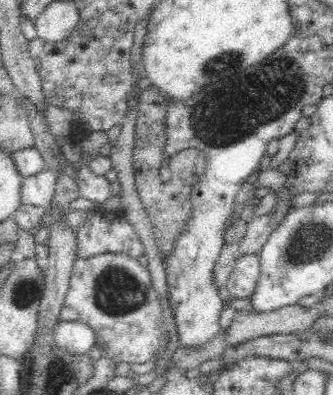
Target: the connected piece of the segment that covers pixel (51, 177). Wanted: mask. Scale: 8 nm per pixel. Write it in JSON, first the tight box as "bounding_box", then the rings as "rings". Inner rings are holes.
{"bounding_box":[20,168,58,207],"rings":[[[47,168],[36,175],[22,179],[20,204],[49,207],[55,195],[58,174]]]}

